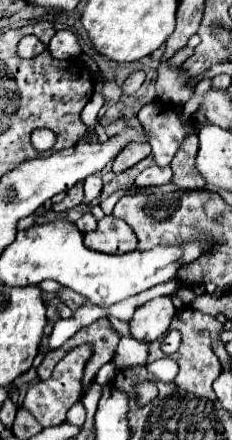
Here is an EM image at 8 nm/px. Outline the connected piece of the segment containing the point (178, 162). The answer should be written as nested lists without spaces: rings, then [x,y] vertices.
[[[190,134],[182,142],[180,150],[176,152],[176,156],[170,164],[174,170],[174,184],[178,184],[182,188],[202,188],[204,186],[204,180],[194,164],[196,152],[198,152],[198,136]]]

